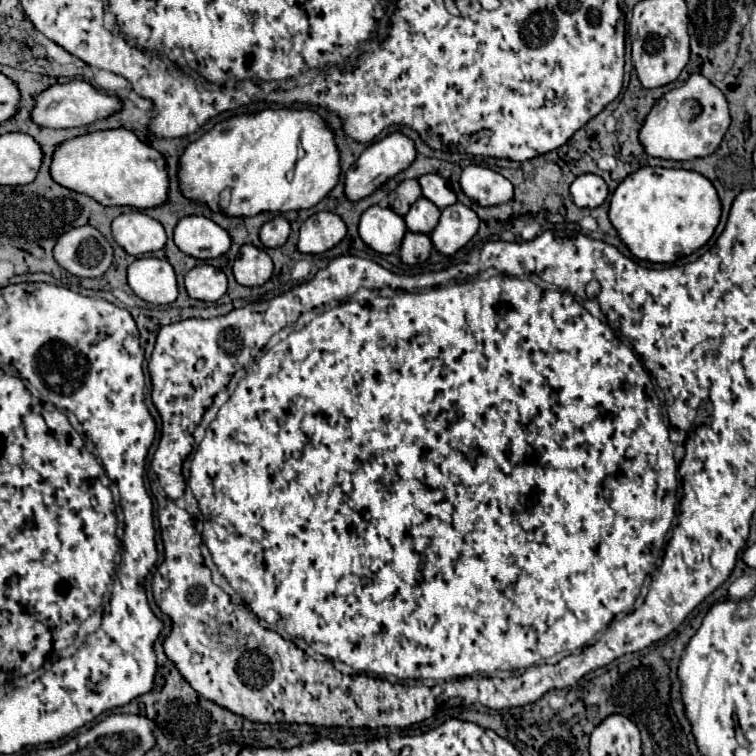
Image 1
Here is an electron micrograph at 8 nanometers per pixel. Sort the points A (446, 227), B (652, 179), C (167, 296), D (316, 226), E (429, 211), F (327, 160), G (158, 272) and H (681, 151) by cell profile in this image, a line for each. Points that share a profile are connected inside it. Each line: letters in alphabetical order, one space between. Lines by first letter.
A
B
C G
D
E
F
H

